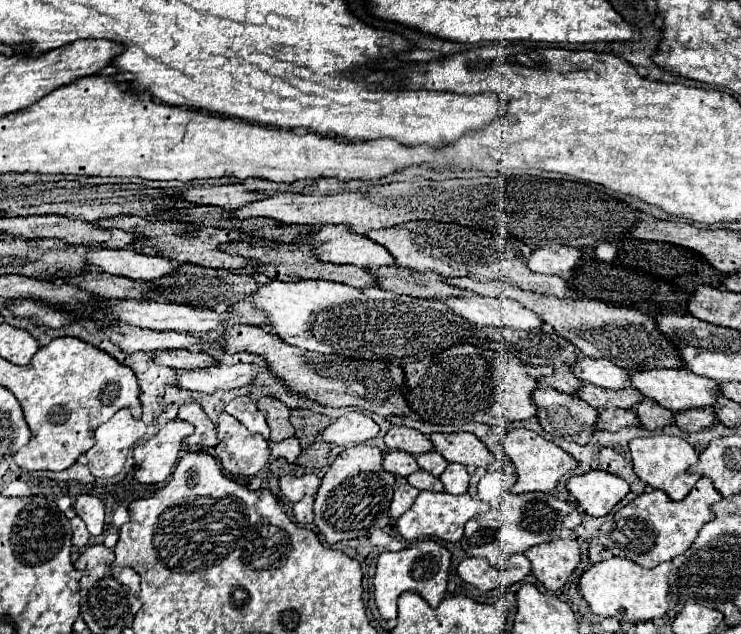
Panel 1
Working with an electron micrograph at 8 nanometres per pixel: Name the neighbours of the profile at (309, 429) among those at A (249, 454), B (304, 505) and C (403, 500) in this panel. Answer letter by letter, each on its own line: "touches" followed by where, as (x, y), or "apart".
A: apart
B: apart
C: apart

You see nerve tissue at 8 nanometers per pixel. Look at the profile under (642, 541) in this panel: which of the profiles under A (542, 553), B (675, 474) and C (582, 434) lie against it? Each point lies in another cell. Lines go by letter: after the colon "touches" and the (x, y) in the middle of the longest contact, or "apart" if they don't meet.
A: apart
B: touches (670, 497)
C: apart

